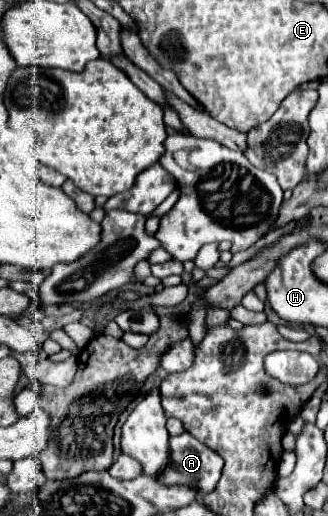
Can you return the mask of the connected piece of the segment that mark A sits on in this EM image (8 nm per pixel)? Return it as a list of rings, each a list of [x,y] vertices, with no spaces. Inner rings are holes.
[[[183,433],[169,439],[169,467],[157,477],[163,485],[189,485],[197,489],[197,495],[207,495],[215,489],[223,459],[197,441],[193,435]]]

